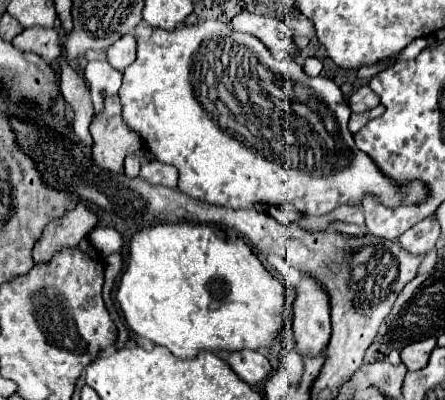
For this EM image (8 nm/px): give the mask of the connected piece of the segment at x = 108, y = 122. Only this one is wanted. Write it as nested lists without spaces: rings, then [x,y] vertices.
[[[117,95],[105,101],[105,109],[91,121],[89,131],[93,135],[93,163],[103,171],[123,173],[125,155],[131,155],[141,147],[141,137],[121,119]]]

